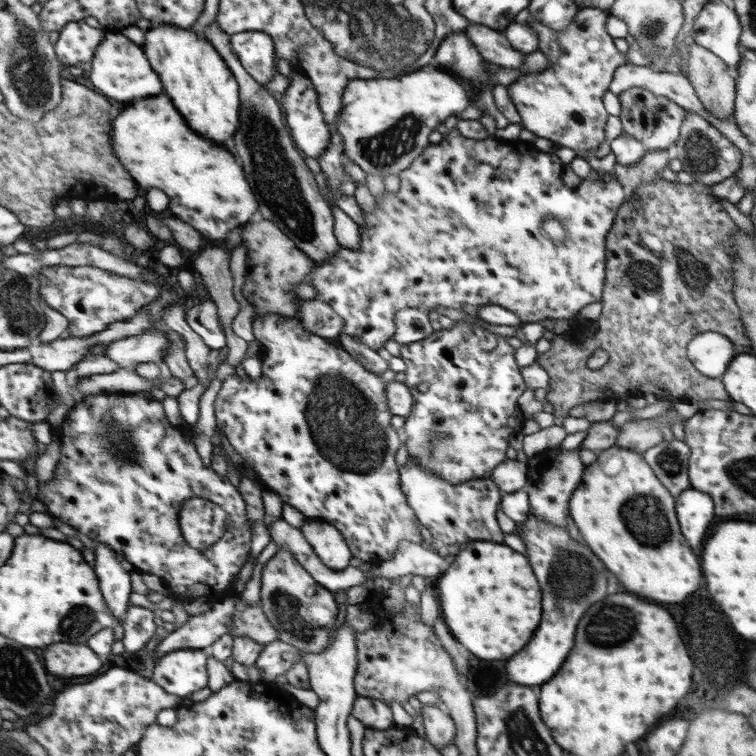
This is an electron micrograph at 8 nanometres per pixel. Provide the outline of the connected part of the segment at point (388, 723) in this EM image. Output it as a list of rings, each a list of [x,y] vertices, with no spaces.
[[[358,697],[352,706],[351,715],[374,730],[386,730],[395,726],[390,704],[369,697]]]

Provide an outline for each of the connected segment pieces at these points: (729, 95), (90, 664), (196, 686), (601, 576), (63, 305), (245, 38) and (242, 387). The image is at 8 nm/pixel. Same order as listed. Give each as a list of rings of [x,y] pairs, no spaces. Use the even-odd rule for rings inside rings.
[[[704,45],[689,47],[687,76],[696,96],[716,117],[730,118],[736,110],[736,77],[730,66]]]
[[[54,644],[46,652],[50,673],[66,678],[90,676],[104,668],[102,657],[89,644]]]
[[[182,649],[154,658],[154,670],[148,678],[181,700],[209,686],[206,672],[208,654],[203,649]]]
[[[532,512],[524,522],[517,524],[514,533],[524,542],[526,554],[534,560],[534,572],[538,572],[538,580],[542,580],[542,588],[546,588],[546,620],[542,620],[538,636],[530,640],[530,648],[522,648],[518,656],[510,658],[506,674],[516,684],[538,686],[548,682],[560,670],[574,646],[574,630],[582,614],[606,596],[606,568],[586,544],[570,537],[566,527],[541,521]]]
[[[52,266],[44,269],[40,278],[40,296],[45,301],[67,316],[71,321],[70,331],[73,337],[87,338],[91,335],[105,332],[112,327],[112,324],[132,320],[146,304],[155,301],[159,296],[159,287],[152,280],[138,280],[116,274],[110,270],[103,270],[96,266]]]
[[[260,31],[238,32],[230,35],[231,49],[246,72],[261,85],[269,87],[278,73],[276,44],[273,37]]]
[[[269,314],[254,318],[252,328],[254,337],[258,342],[262,343],[265,353],[261,357],[262,376],[260,378],[251,379],[249,376],[241,378],[237,374],[230,375],[223,380],[221,389],[216,395],[214,401],[216,424],[225,436],[228,438],[234,450],[244,458],[251,469],[256,473],[258,483],[263,487],[275,492],[283,503],[289,504],[306,516],[309,520],[318,520],[320,522],[329,522],[336,525],[342,533],[345,540],[348,541],[349,548],[353,551],[356,558],[360,558],[363,562],[368,562],[372,567],[377,567],[385,560],[392,559],[400,548],[402,541],[410,541],[420,544],[422,536],[416,528],[415,512],[412,512],[412,505],[408,506],[406,502],[408,498],[404,490],[400,490],[401,478],[398,478],[398,468],[394,462],[394,454],[400,448],[400,440],[396,429],[390,425],[390,419],[393,416],[388,405],[388,396],[384,394],[384,388],[387,388],[387,382],[384,382],[380,375],[366,370],[362,364],[352,358],[338,344],[339,338],[324,339],[320,336],[310,334],[308,330],[304,330],[300,326],[299,320],[288,318],[280,314]]]

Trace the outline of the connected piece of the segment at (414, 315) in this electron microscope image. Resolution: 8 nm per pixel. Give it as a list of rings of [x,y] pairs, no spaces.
[[[403,308],[396,313],[396,334],[393,339],[400,345],[424,340],[433,329],[428,312],[417,308]]]

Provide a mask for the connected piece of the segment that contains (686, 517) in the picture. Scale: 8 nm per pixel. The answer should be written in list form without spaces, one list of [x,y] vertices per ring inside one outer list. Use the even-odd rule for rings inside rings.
[[[692,488],[678,495],[678,520],[682,520],[682,532],[690,540],[690,548],[694,548],[694,552],[702,552],[706,532],[714,520],[712,499],[709,493]]]

